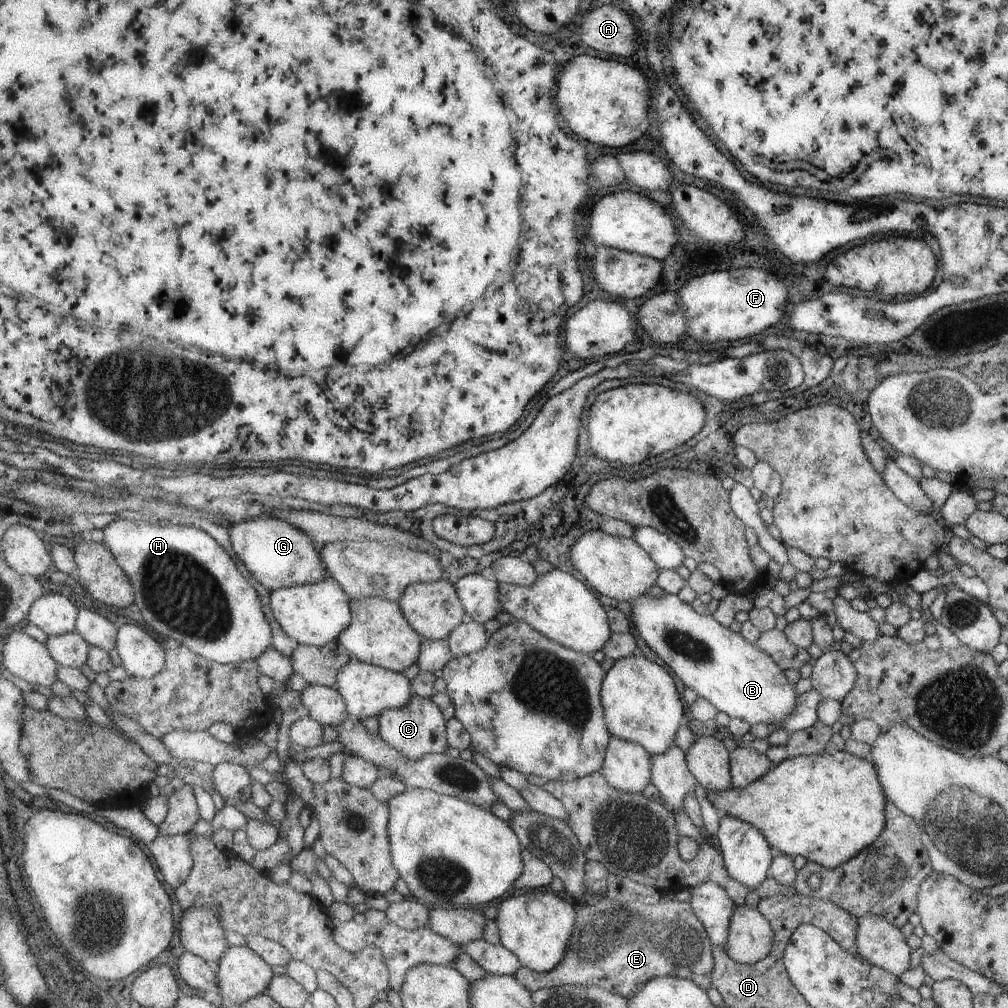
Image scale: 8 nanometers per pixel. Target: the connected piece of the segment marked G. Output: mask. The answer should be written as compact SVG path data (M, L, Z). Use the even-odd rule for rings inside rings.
M261 516L233 523L226 529L232 550L247 567L250 579L262 584L267 590L313 584L329 576L321 562L316 544L288 522Z

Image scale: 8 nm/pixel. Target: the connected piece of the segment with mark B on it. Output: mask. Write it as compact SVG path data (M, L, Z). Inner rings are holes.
M647 592L631 599L629 604L633 624L645 644L663 660L663 664L685 687L707 699L718 711L730 718L745 720L750 726L757 723L778 723L792 711L798 695L793 685L785 680L783 671L778 670L770 656L749 644L740 633L734 633L729 627L719 624L710 614L697 614L691 604L682 601L677 595L664 593L656 598Z

